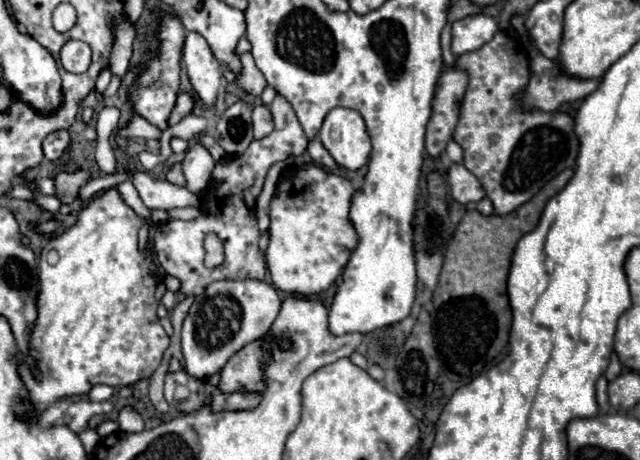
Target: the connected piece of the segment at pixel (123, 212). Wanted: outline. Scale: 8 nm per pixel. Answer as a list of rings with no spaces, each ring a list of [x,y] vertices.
[[[108,189],[92,197],[92,201],[80,211],[76,225],[50,239],[42,249],[38,265],[40,293],[36,295],[40,317],[36,317],[36,333],[32,333],[32,353],[40,357],[40,377],[24,365],[24,357],[18,357],[18,373],[36,415],[64,397],[90,393],[98,383],[112,387],[132,385],[149,378],[160,365],[170,339],[156,317],[156,263],[148,253],[138,249],[138,229],[142,223],[144,219],[136,217],[120,193],[116,189]]]

